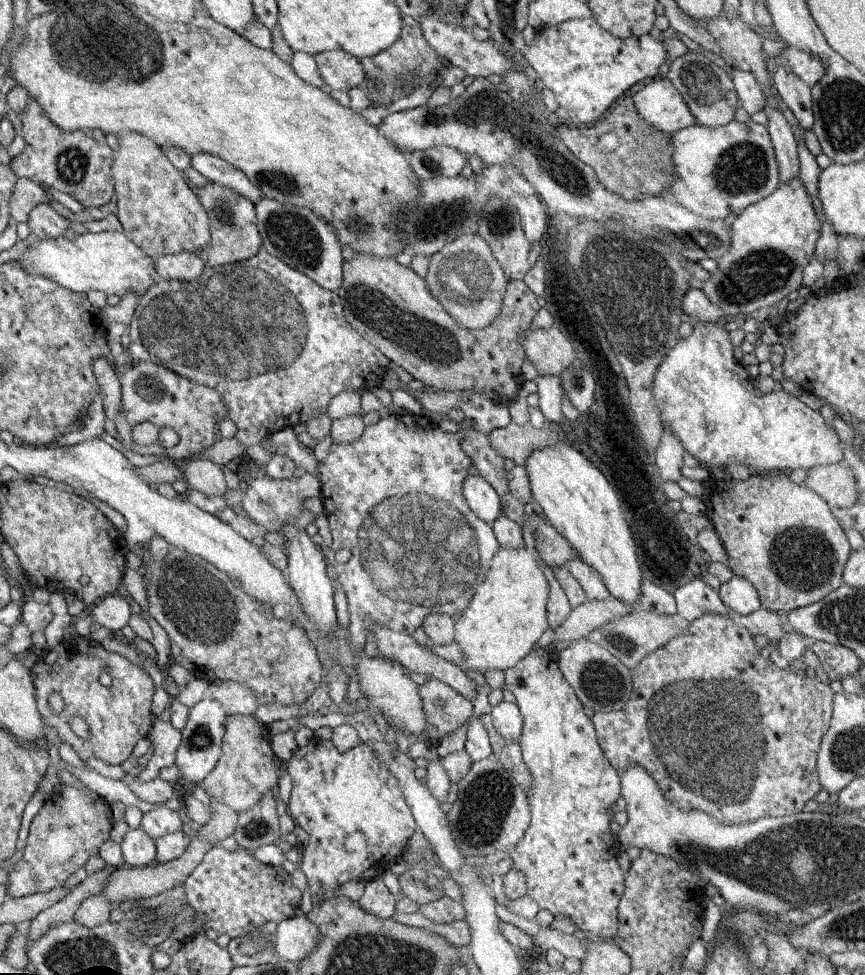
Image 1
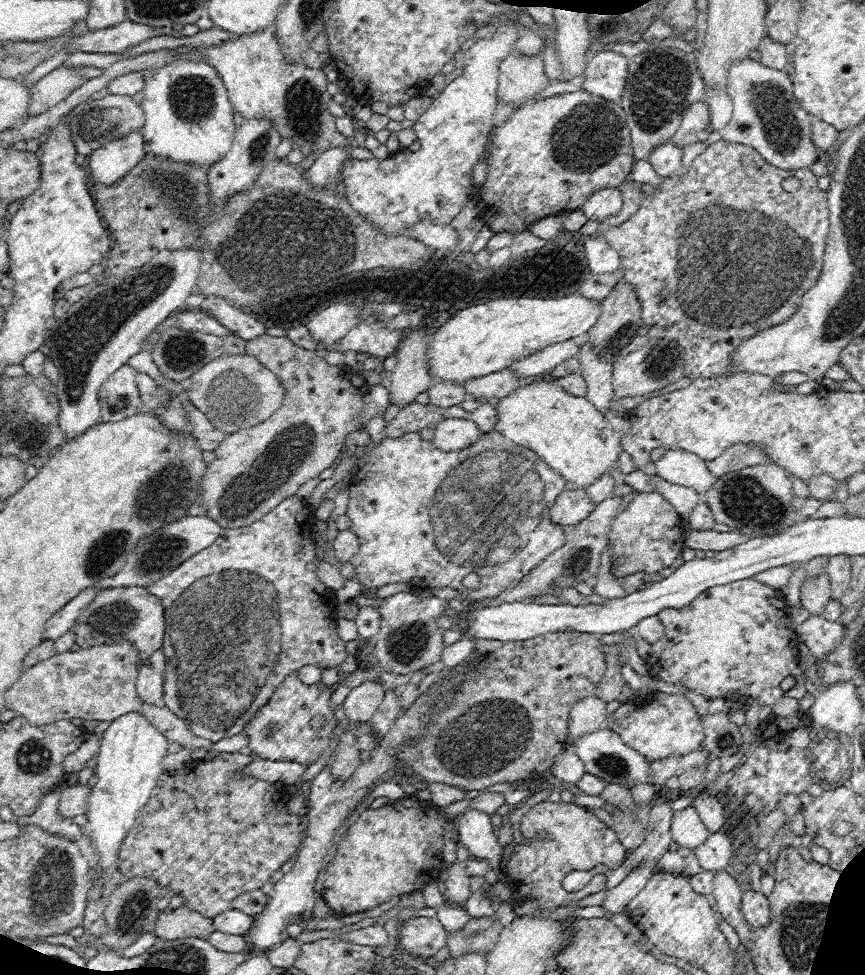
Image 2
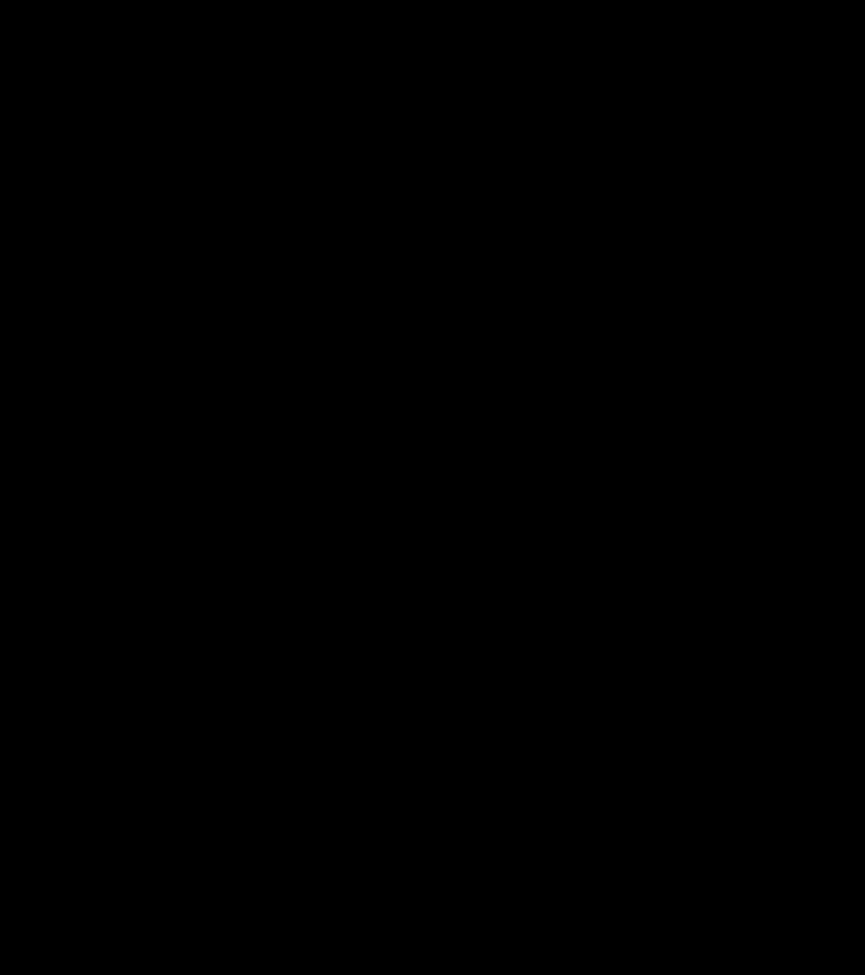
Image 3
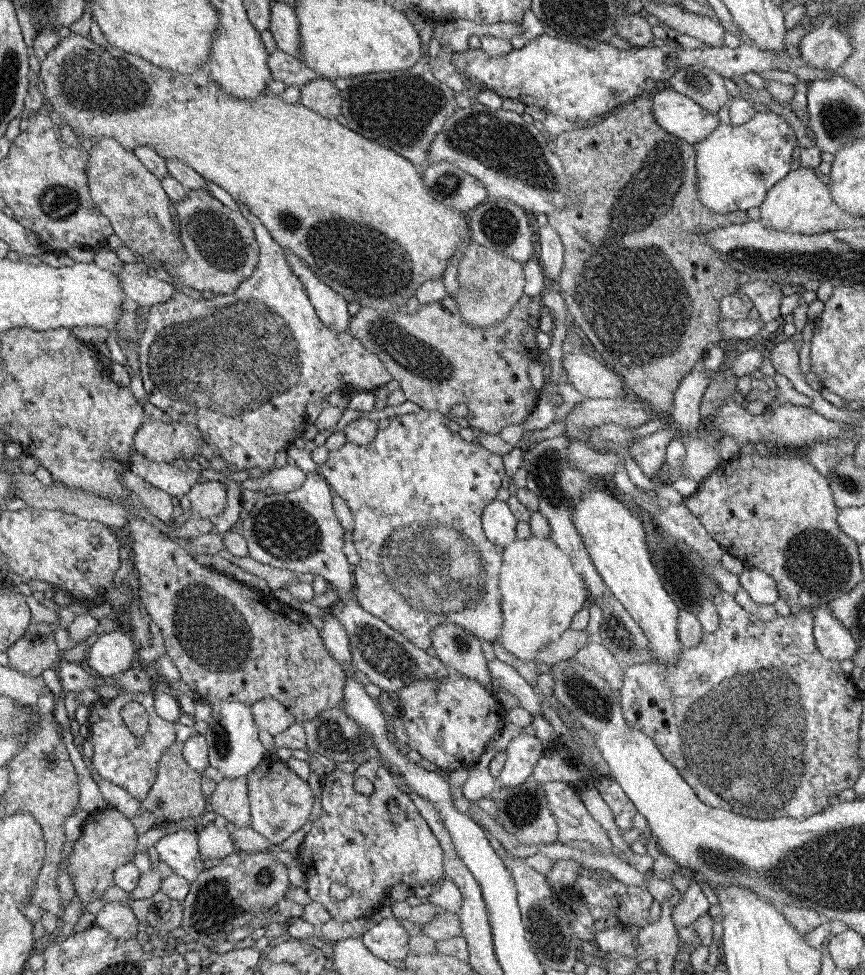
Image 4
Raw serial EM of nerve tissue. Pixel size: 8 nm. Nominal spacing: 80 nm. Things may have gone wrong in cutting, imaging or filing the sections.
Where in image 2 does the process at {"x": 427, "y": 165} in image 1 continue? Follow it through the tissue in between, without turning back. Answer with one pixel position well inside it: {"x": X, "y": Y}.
{"x": 119, "y": 396}

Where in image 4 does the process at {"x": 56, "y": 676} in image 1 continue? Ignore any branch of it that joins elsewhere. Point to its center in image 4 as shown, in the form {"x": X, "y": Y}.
{"x": 130, "y": 761}

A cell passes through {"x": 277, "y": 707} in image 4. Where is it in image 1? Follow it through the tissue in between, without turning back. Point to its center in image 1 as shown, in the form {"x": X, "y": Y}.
{"x": 236, "y": 699}

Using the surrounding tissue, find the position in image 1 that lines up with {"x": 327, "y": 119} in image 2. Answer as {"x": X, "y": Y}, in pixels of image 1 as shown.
{"x": 760, "y": 301}

